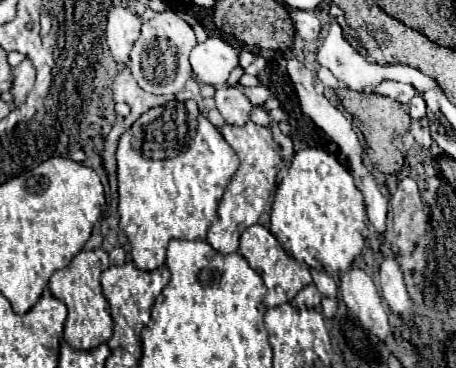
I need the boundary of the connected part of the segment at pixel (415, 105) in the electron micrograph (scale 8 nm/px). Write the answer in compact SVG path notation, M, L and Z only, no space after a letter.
M416 94L416 96L410 100L410 114L412 114L414 120L426 116L426 102L424 102L424 98L422 98L420 94Z

